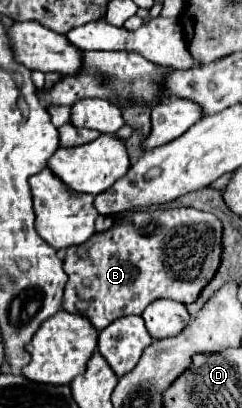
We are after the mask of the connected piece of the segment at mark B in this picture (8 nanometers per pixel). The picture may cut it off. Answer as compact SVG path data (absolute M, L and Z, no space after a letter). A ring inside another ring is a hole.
M191 207L183 209L157 209L157 211L131 211L113 229L93 235L87 243L87 255L79 257L73 247L67 249L63 269L69 273L65 285L63 309L69 313L79 313L91 321L91 325L101 331L109 323L125 315L141 315L145 307L155 299L173 299L181 303L193 303L199 299L205 285L215 277L221 265L223 253L223 225L211 215Z

